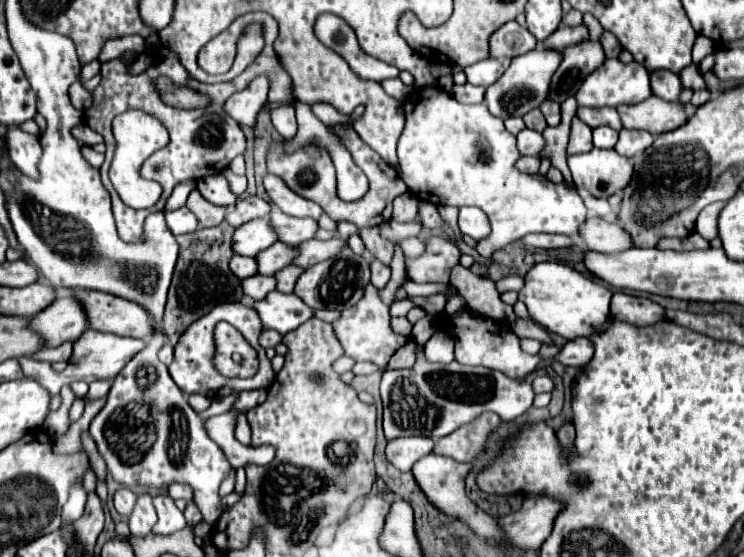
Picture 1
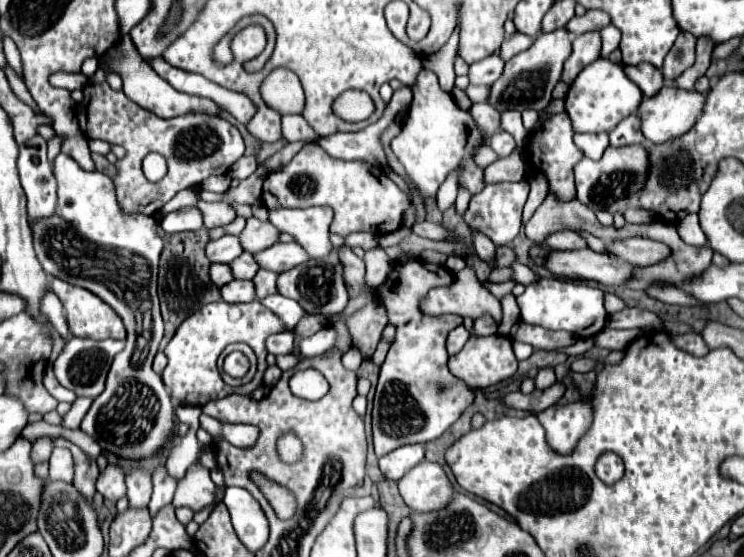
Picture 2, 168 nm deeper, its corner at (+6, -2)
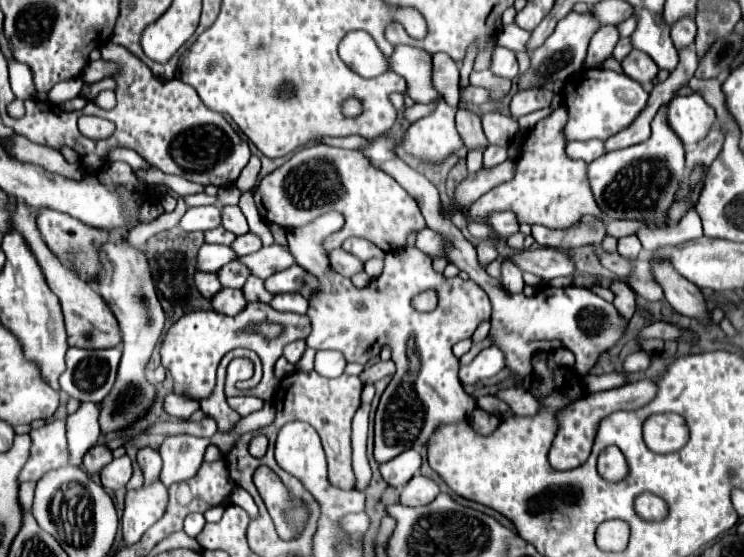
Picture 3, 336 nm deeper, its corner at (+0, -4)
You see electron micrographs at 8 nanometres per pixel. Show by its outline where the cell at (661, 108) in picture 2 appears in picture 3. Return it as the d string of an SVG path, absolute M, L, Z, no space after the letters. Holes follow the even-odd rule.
M699 94L677 96L669 102L669 124L683 144L699 142L715 120L715 110Z

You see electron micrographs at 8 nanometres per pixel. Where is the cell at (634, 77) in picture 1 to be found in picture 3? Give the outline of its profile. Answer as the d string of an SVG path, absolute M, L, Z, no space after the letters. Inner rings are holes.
M585 68L575 76L569 76L563 86L563 106L567 108L567 128L563 134L571 140L607 140L615 132L633 124L635 116L647 104L647 90L625 74L603 68Z

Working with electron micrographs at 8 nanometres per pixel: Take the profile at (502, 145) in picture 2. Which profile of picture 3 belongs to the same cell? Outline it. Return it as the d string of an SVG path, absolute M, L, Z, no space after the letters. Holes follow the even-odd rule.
M487 146L487 150L483 152L483 168L499 166L503 160L507 160L507 148L501 148L501 146Z

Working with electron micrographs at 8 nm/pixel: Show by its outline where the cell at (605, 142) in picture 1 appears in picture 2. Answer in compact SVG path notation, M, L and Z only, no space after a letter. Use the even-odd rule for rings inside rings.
M597 132L597 134L575 134L575 144L579 150L583 150L585 156L599 160L609 146L609 136L607 132Z

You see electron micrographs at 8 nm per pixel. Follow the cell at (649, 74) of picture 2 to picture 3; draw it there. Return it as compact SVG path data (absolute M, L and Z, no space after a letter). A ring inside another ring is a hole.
M631 50L623 60L621 60L621 66L623 66L623 72L627 76L631 76L633 80L639 80L643 86L649 88L651 80L657 76L659 68L657 64L645 54L645 52L635 52Z

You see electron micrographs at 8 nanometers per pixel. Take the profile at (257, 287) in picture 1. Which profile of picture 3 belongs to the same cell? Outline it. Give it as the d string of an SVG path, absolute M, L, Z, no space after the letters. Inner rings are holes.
M223 288L221 292L217 292L217 296L211 298L211 308L215 312L227 314L227 316L235 316L245 304L247 304L247 300L243 298L243 292L231 290L231 288Z

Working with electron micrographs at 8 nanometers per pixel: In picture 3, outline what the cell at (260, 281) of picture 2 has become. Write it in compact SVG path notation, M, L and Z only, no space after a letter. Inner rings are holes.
M257 276L247 278L247 282L245 282L245 286L243 286L241 290L243 290L243 296L245 296L249 302L253 302L253 300L269 302L269 300L273 298L273 294L269 294L269 292L265 290L263 280L261 280L261 278L257 278Z

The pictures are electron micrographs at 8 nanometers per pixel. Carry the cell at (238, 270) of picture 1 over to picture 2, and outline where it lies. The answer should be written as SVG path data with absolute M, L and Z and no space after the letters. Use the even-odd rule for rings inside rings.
M213 264L209 272L211 272L211 280L217 286L223 286L223 284L227 284L227 282L233 280L233 272L229 270L229 264Z

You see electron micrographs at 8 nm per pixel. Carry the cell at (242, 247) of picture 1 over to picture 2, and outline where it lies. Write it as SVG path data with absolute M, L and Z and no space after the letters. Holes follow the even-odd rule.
M223 236L223 238L207 244L207 258L211 262L229 264L229 262L233 262L233 258L237 258L241 254L243 254L243 250L241 250L239 236Z

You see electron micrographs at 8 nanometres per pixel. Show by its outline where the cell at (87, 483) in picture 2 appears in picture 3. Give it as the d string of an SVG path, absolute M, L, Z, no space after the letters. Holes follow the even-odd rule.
M97 444L93 448L87 450L87 456L83 458L83 464L85 464L85 472L87 474L97 474L101 472L101 468L105 464L109 464L113 460L113 454L111 450L105 446L105 444Z

